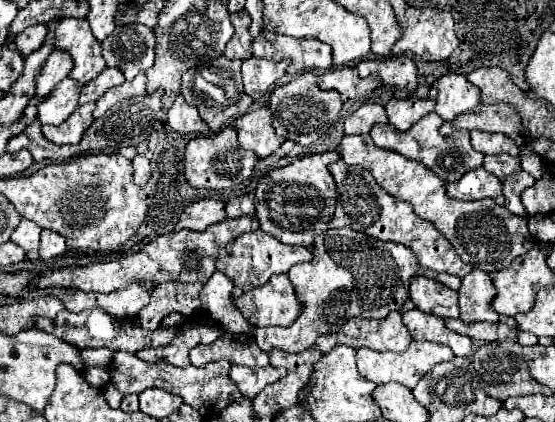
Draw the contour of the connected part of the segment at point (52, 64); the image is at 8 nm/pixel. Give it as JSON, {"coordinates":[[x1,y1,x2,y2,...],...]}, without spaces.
{"coordinates":[[52,51,36,77,36,95,48,95,72,69,72,57,66,51]]}

